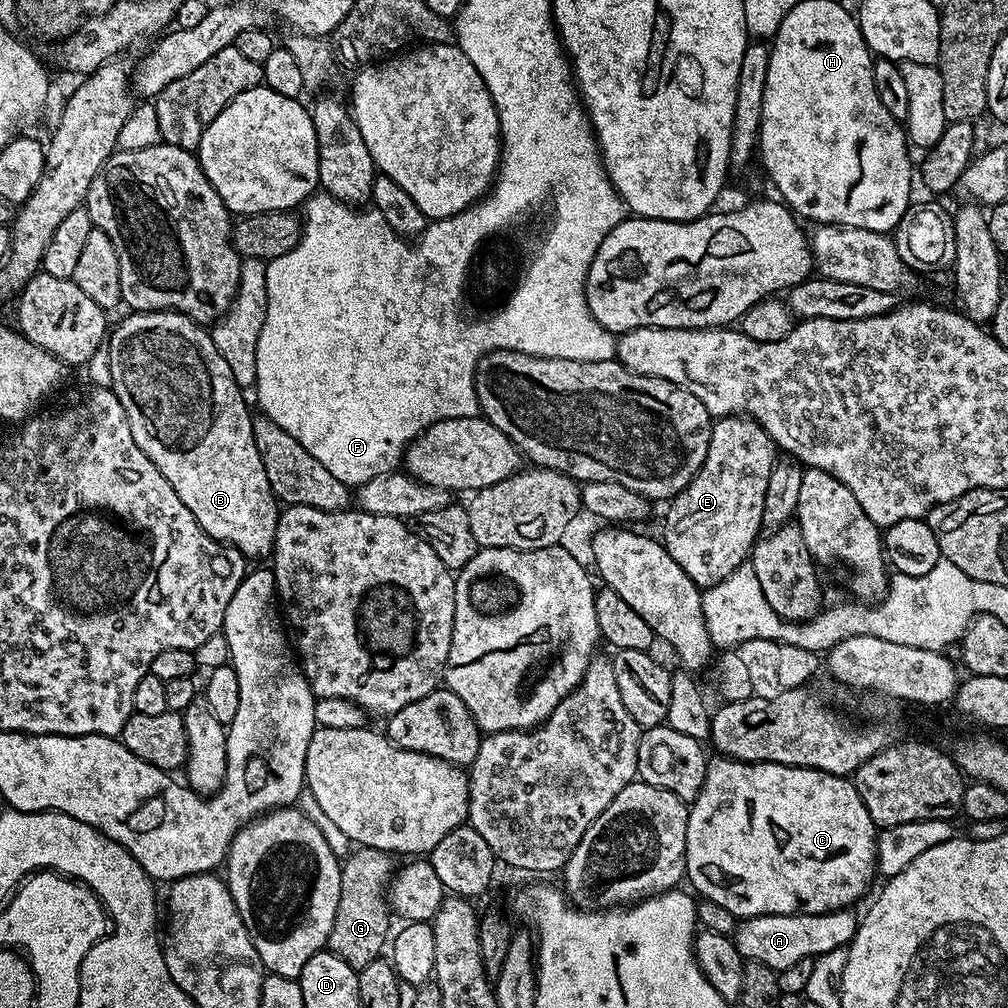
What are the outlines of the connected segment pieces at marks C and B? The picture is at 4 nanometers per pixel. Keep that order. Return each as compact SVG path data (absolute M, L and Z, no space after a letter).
M716 758L708 765L708 773L702 782L698 798L691 801L686 826L686 873L687 883L692 883L703 899L718 902L737 918L749 916L813 916L823 912L839 912L853 907L852 903L868 888L868 883L878 872L876 862L876 837L878 826L866 810L866 802L858 794L851 779L826 774L817 768L791 768L785 764L748 764L745 760Z
M175 310L132 312L115 328L116 325L106 340L113 376L111 389L118 402L122 402L122 410L126 410L130 434L134 434L142 454L158 466L162 478L174 486L174 494L186 502L186 510L194 514L198 526L210 538L236 548L245 558L271 557L282 508L266 478L262 454L258 454L254 442L254 416L248 413L245 393L218 352L211 331Z

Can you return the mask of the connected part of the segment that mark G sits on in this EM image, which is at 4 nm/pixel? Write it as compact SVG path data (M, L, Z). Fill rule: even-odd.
M357 847L343 857L340 866L340 893L338 914L334 914L334 926L330 930L327 951L333 952L342 962L354 969L370 966L370 962L381 959L390 940L388 916L390 908L386 885L394 875L393 857L377 848Z

